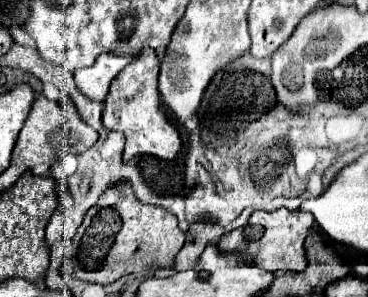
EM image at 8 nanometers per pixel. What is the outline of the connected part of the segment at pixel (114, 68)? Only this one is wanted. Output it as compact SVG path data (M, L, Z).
M101 54L97 62L91 68L81 68L75 72L77 88L89 98L103 102L105 94L109 92L111 80L129 64L131 56L119 56L119 54Z

